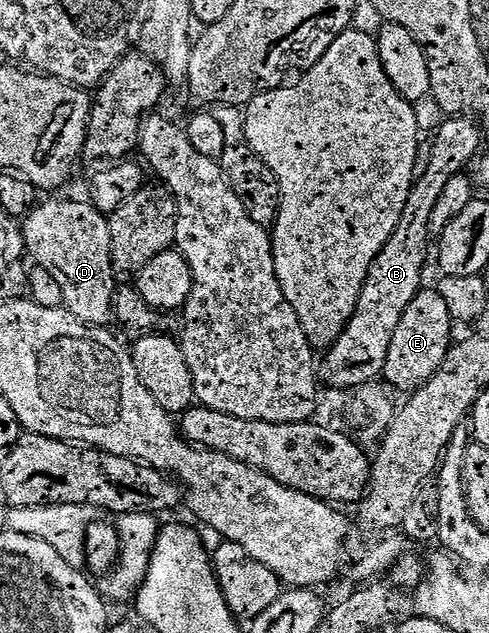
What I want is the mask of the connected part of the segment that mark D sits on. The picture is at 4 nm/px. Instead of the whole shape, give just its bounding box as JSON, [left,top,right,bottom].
[21,199,118,328]

